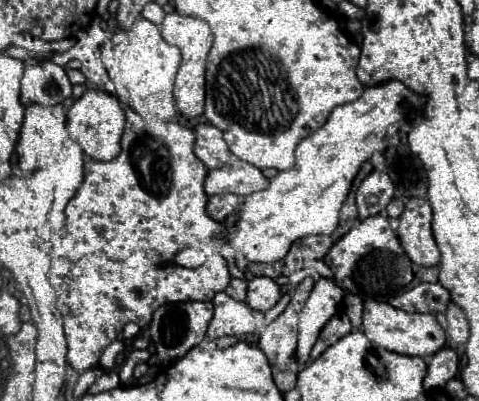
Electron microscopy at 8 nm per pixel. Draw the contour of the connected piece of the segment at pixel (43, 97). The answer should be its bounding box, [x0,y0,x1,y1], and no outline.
[21,59,73,105]

